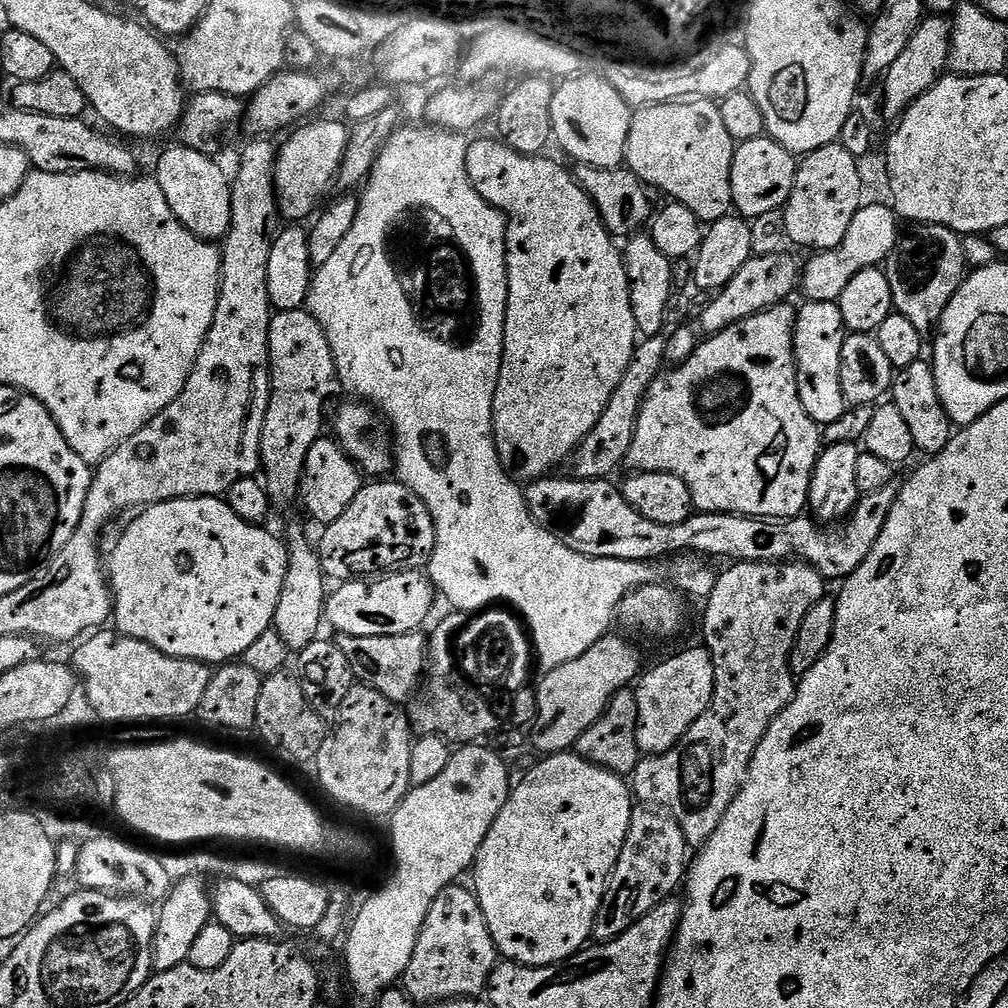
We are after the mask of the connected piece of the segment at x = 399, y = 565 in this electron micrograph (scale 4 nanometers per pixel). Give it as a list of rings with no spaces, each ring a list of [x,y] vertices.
[[[388,482],[365,483],[358,498],[346,506],[346,514],[323,529],[318,551],[325,577],[347,582],[390,572],[420,570],[427,565],[436,541],[430,510],[406,485],[384,483]]]

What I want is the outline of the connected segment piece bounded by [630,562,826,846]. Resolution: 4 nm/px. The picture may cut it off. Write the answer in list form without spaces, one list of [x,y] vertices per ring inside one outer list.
[[[736,562],[725,568],[728,569],[717,575],[716,585],[712,593],[706,597],[705,604],[708,605],[704,608],[704,640],[702,640],[702,644],[703,647],[708,649],[712,665],[716,671],[716,692],[712,696],[710,706],[704,711],[702,718],[698,718],[698,722],[694,722],[690,726],[690,730],[686,730],[684,737],[673,748],[665,752],[659,752],[656,756],[645,755],[641,758],[630,777],[630,787],[635,799],[641,805],[667,812],[672,819],[678,822],[678,826],[682,826],[682,834],[689,846],[703,846],[714,834],[714,830],[718,830],[718,822],[722,822],[730,802],[739,794],[744,779],[748,777],[750,762],[754,758],[754,750],[758,750],[758,742],[762,742],[762,738],[768,727],[774,722],[774,718],[778,718],[778,714],[782,714],[782,710],[795,698],[798,680],[797,677],[792,675],[792,667],[788,664],[790,662],[790,650],[794,646],[794,638],[798,638],[798,626],[802,626],[802,618],[806,618],[806,610],[810,610],[810,606],[814,606],[814,602],[825,599],[826,596],[824,577],[816,568],[812,568],[808,564],[799,562],[781,562],[779,564],[774,562]]]

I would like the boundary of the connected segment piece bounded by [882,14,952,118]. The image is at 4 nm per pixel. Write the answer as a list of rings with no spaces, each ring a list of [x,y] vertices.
[[[925,15],[922,23],[914,30],[910,42],[906,42],[906,50],[898,58],[894,58],[894,66],[882,77],[884,84],[884,112],[893,118],[899,118],[914,101],[926,90],[930,90],[948,68],[948,55],[952,41],[952,25],[943,15]]]

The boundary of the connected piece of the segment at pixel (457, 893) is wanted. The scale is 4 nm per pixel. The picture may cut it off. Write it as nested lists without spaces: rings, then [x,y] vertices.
[[[460,882],[449,884],[442,890],[442,894],[438,894],[438,898],[434,898],[426,914],[426,922],[422,922],[422,930],[414,946],[414,958],[410,958],[410,966],[406,966],[402,977],[404,991],[424,1006],[428,1006],[431,1000],[439,1002],[479,997],[487,989],[490,974],[498,963],[496,943],[490,934],[490,926],[486,926],[486,914],[482,914],[482,906],[475,891],[471,887],[463,888],[462,885]]]

